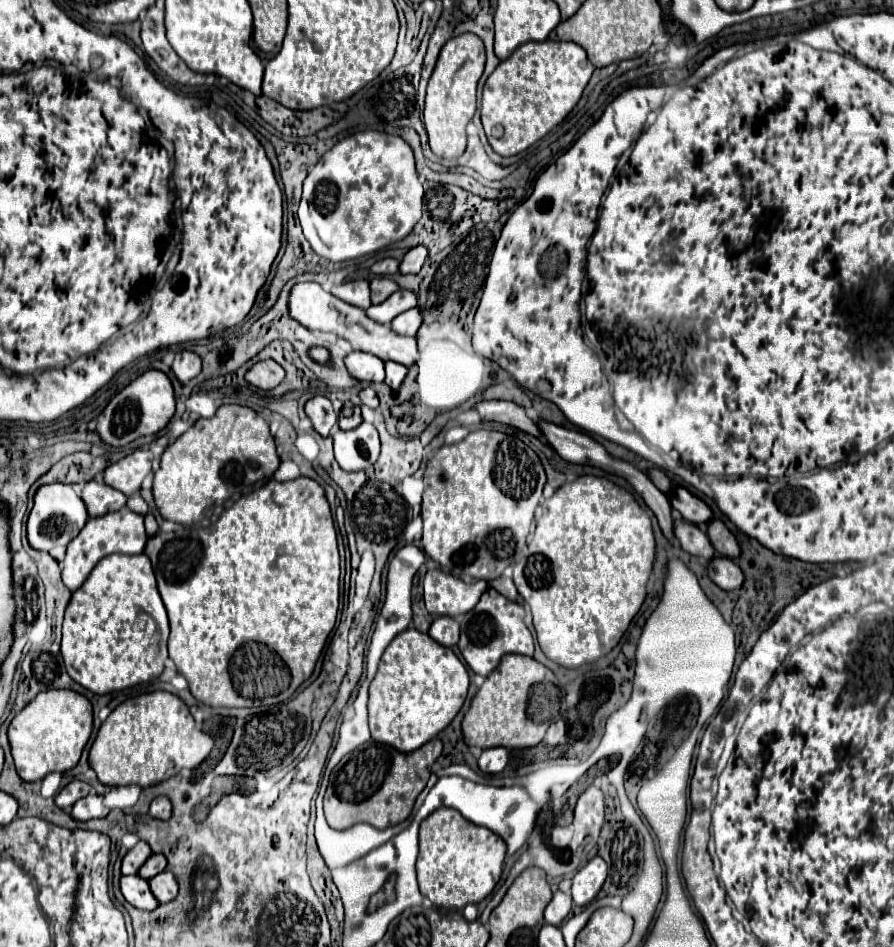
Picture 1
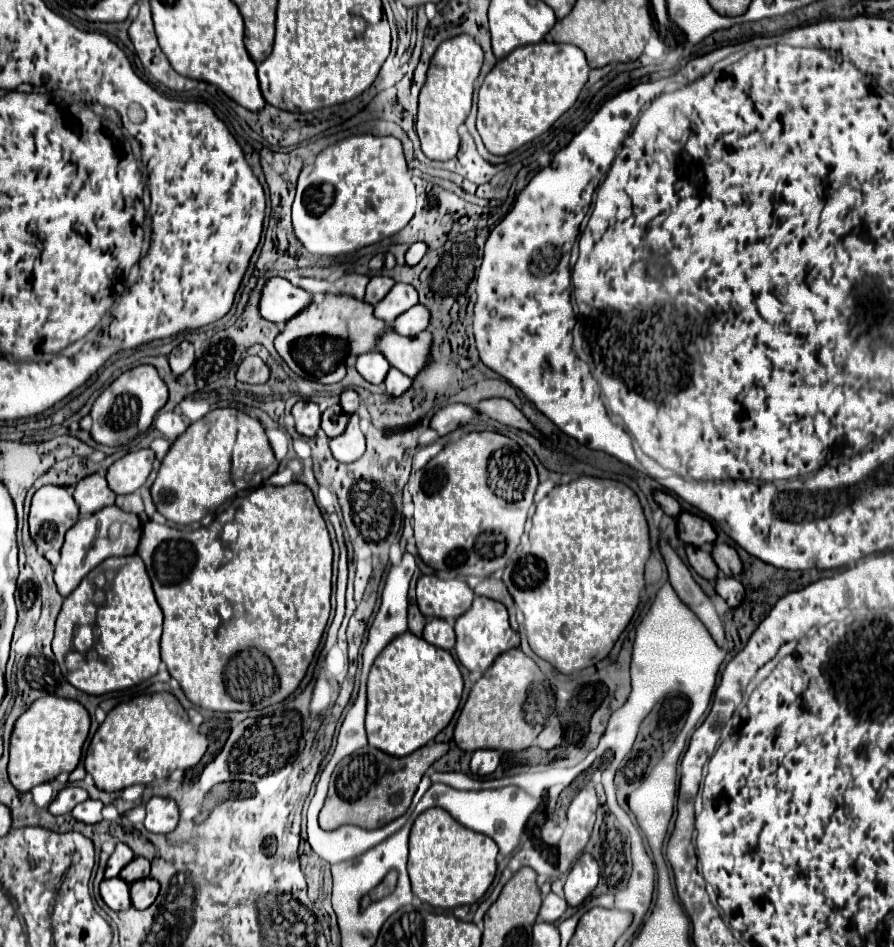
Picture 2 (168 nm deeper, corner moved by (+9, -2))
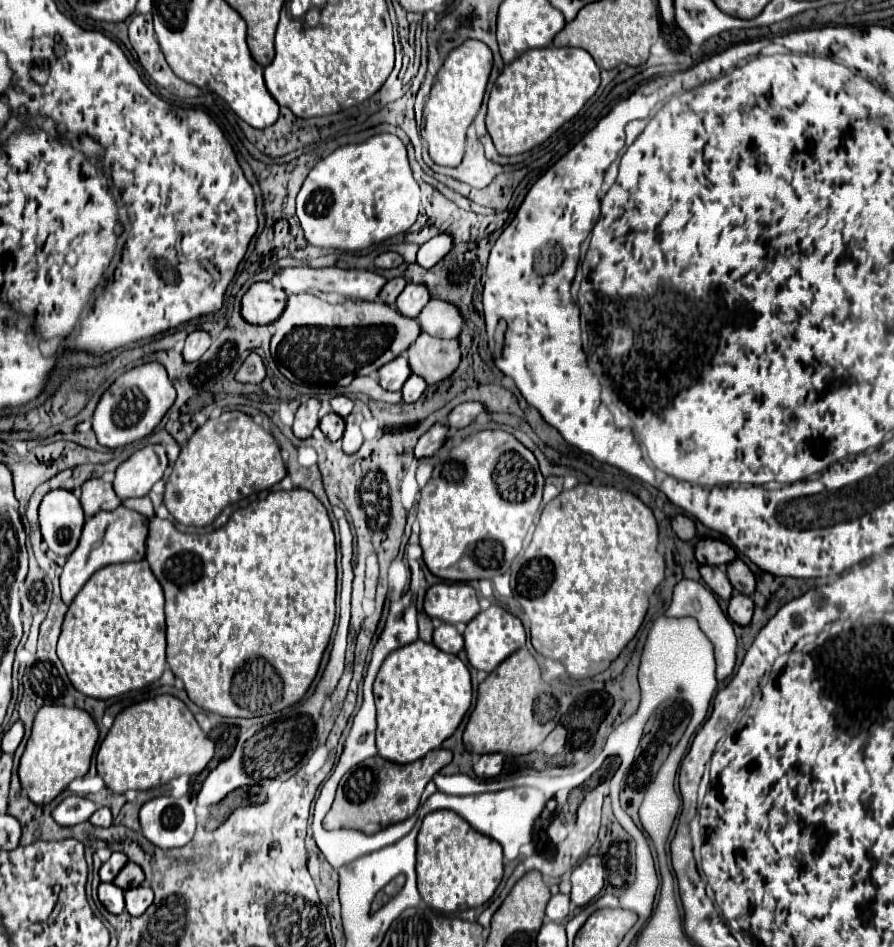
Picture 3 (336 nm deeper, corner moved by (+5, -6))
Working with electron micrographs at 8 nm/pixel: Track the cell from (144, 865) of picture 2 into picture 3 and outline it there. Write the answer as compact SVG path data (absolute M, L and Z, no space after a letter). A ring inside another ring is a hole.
M128 862L128 864L120 870L120 874L114 878L114 884L116 884L118 888L122 888L122 890L128 890L128 888L140 886L142 880L144 880L142 868L140 868L138 864L134 864L134 862Z

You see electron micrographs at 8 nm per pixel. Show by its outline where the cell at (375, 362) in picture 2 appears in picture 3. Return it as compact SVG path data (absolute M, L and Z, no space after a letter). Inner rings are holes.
M398 356L396 360L388 362L388 366L382 366L378 370L378 376L380 376L380 386L382 388L398 392L398 390L402 390L404 382L412 376L412 370L410 370L410 364L408 364L406 356Z

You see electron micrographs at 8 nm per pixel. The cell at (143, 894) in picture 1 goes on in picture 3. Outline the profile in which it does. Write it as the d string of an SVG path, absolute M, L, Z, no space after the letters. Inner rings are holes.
M100 884L98 886L98 898L110 914L122 914L124 912L124 890L116 888L114 884Z

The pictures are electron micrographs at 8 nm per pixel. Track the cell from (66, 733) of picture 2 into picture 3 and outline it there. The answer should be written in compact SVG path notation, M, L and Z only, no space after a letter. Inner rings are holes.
M44 706L38 710L32 734L20 760L18 776L28 798L34 804L50 804L72 780L82 778L92 762L98 742L98 726L86 710L68 706Z

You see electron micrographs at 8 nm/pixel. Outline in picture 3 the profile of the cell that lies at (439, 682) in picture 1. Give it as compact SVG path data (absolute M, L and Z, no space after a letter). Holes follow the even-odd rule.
M416 640L406 648L392 652L392 656L384 660L374 682L374 698L378 710L378 728L376 728L378 754L396 764L410 764L414 760L424 758L430 750L438 748L460 726L472 702L470 672L458 656L438 650L434 644Z

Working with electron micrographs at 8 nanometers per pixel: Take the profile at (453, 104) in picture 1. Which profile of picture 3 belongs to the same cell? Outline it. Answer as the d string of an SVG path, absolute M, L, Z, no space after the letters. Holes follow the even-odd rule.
M466 40L462 46L452 50L444 60L432 86L430 98L424 106L424 126L422 126L422 138L428 146L430 158L436 164L458 166L462 162L466 128L472 124L482 106L490 70L492 70L492 50L480 40Z

